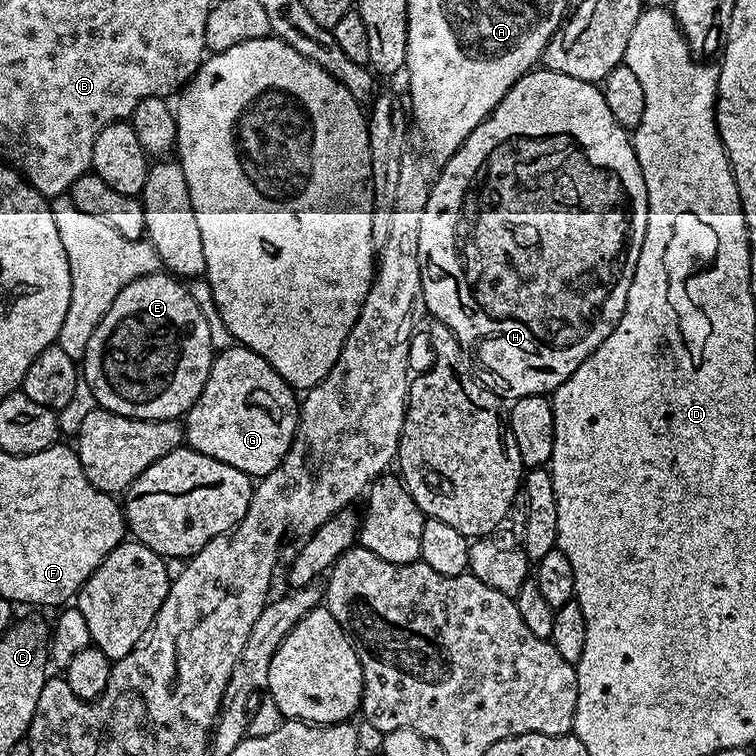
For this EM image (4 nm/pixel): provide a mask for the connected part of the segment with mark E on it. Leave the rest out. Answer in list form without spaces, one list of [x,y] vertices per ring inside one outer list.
[[[161,270],[130,282],[110,302],[106,318],[98,322],[94,334],[90,334],[90,346],[82,361],[82,380],[88,383],[92,396],[99,407],[114,414],[122,414],[139,420],[175,420],[183,417],[189,406],[202,394],[214,349],[210,342],[210,326],[191,291],[184,288],[177,277]]]

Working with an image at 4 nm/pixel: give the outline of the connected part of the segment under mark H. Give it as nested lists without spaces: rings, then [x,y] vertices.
[[[533,70],[508,91],[506,98],[498,102],[495,110],[473,130],[470,138],[462,142],[460,149],[449,160],[443,161],[441,168],[444,169],[441,172],[439,169],[432,181],[426,210],[422,210],[422,230],[418,230],[418,248],[423,257],[420,273],[424,307],[435,319],[452,329],[461,348],[476,348],[481,366],[501,380],[499,391],[505,397],[551,394],[570,378],[570,374],[574,374],[574,370],[578,370],[581,360],[606,342],[626,310],[626,294],[630,294],[630,282],[642,254],[648,221],[648,191],[629,133],[614,122],[614,114],[610,114],[610,106],[606,106],[604,93],[597,85],[566,74]]]

